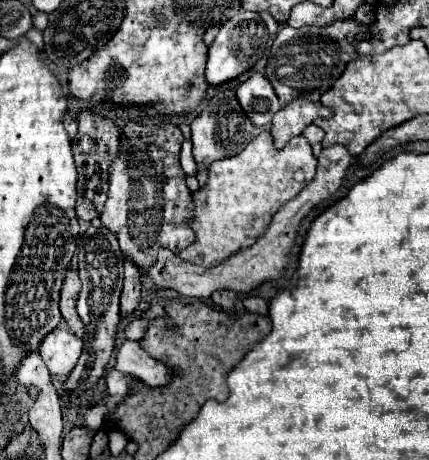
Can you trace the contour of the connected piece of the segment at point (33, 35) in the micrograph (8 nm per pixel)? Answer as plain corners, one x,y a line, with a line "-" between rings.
30,28
30,30
28,30
22,38
18,38
18,40
24,40
24,38
26,38
26,40
30,40
30,42
34,44
34,48
38,48
40,52
44,50
45,44
42,42
42,32
40,32
38,28

